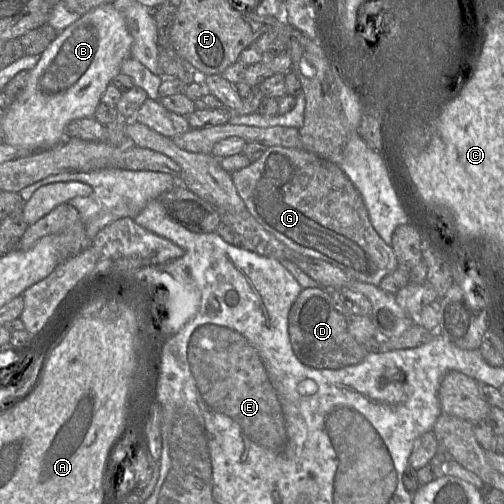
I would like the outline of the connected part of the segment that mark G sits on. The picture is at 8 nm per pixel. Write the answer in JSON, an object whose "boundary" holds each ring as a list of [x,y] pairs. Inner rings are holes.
{"boundary":[[[269,146],[268,149],[249,166],[239,169],[231,173],[232,181],[235,188],[243,200],[247,211],[276,239],[282,242],[291,250],[308,257],[324,260],[331,263],[337,268],[344,271],[352,279],[369,283],[372,285],[379,285],[380,281],[388,274],[393,272],[398,267],[398,261],[391,245],[385,243],[380,235],[374,230],[367,209],[361,198],[359,192],[351,183],[349,178],[340,169],[340,167],[316,154],[305,149],[293,149],[282,146]]]}

